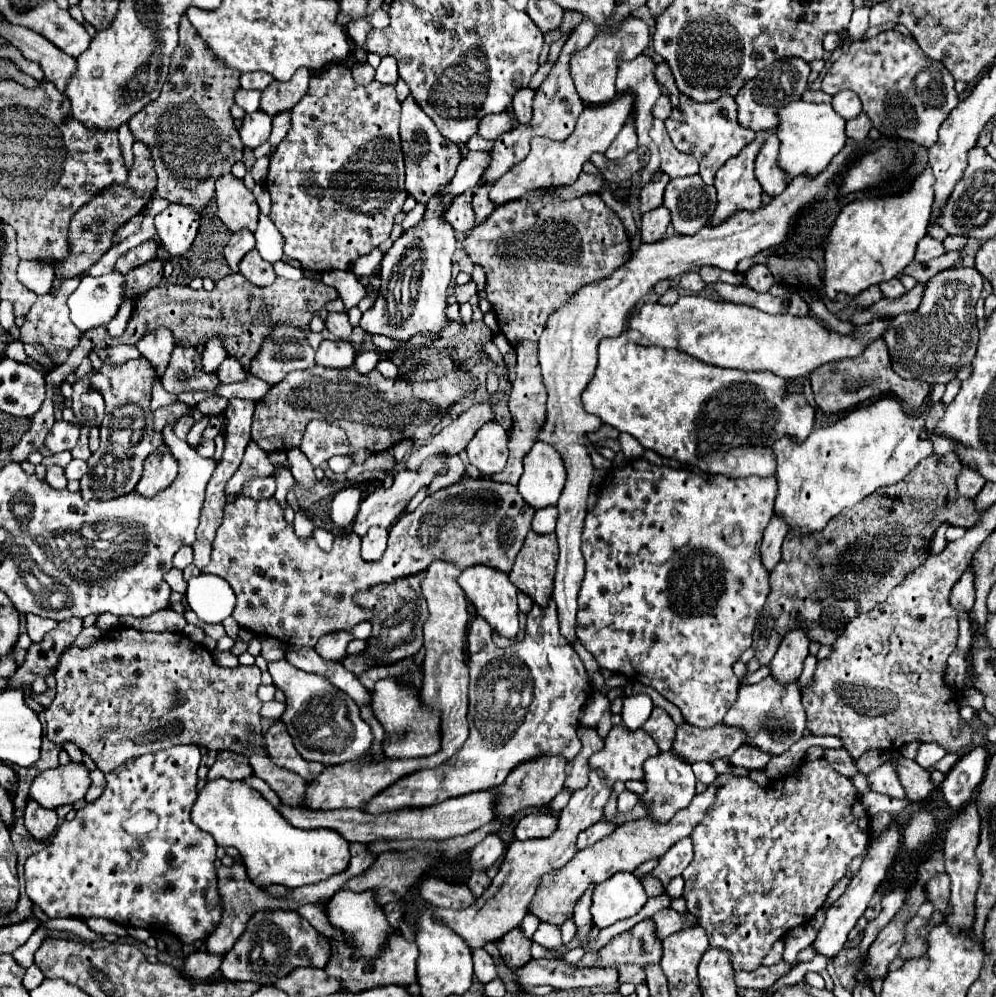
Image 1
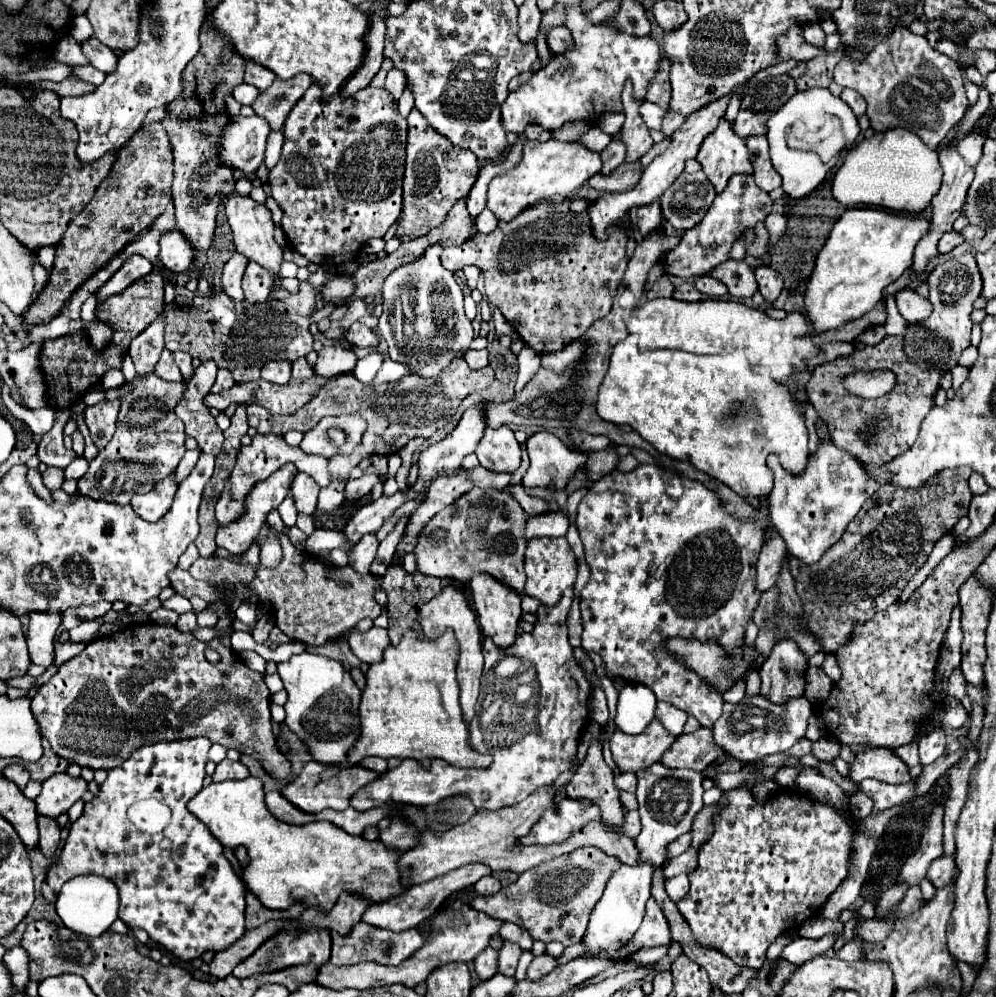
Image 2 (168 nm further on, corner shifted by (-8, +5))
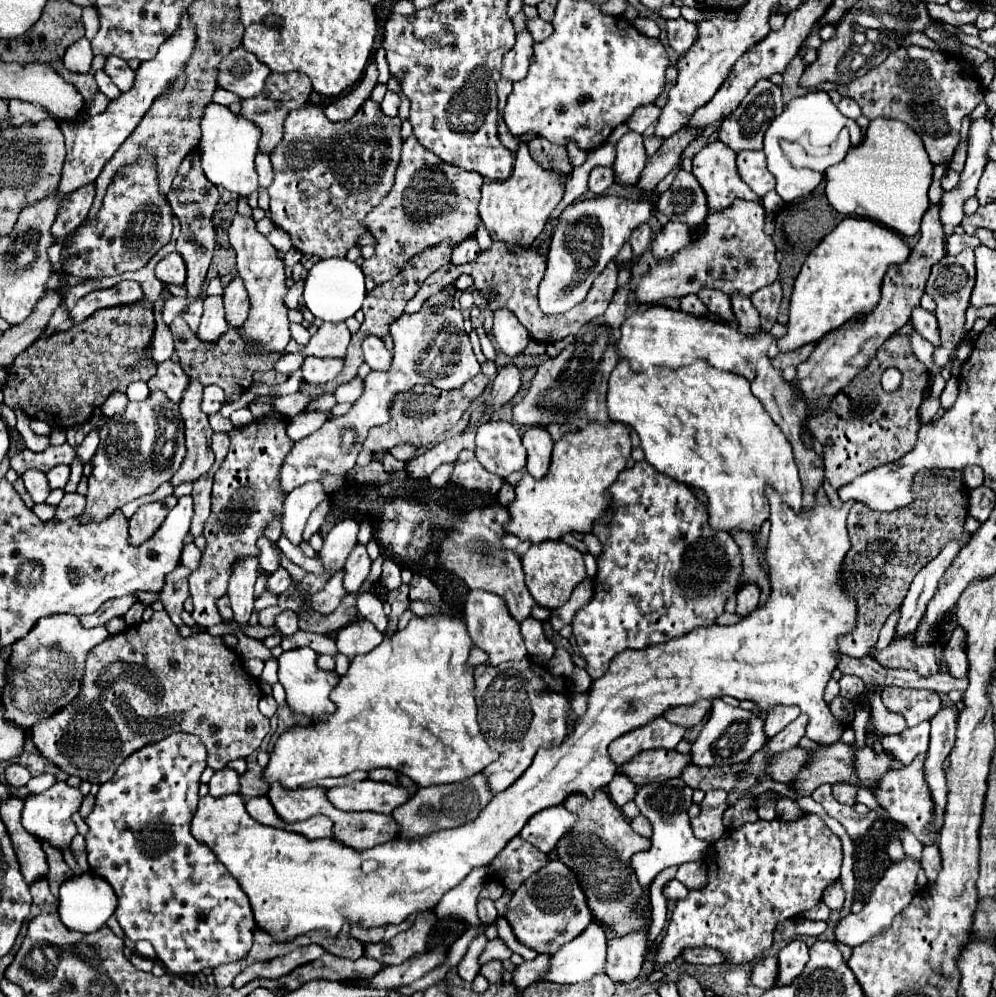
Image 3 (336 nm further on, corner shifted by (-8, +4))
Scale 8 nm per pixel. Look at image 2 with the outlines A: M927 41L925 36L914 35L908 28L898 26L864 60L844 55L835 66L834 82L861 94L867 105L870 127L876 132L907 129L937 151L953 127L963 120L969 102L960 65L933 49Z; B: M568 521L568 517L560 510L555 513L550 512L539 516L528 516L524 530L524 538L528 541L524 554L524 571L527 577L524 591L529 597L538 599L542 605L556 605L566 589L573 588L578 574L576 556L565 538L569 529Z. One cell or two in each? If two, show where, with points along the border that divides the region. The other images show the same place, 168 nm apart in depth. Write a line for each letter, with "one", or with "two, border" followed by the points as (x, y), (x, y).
A: one
B: two, border (564, 537), (562, 535), (541, 535), (533, 537), (528, 542)

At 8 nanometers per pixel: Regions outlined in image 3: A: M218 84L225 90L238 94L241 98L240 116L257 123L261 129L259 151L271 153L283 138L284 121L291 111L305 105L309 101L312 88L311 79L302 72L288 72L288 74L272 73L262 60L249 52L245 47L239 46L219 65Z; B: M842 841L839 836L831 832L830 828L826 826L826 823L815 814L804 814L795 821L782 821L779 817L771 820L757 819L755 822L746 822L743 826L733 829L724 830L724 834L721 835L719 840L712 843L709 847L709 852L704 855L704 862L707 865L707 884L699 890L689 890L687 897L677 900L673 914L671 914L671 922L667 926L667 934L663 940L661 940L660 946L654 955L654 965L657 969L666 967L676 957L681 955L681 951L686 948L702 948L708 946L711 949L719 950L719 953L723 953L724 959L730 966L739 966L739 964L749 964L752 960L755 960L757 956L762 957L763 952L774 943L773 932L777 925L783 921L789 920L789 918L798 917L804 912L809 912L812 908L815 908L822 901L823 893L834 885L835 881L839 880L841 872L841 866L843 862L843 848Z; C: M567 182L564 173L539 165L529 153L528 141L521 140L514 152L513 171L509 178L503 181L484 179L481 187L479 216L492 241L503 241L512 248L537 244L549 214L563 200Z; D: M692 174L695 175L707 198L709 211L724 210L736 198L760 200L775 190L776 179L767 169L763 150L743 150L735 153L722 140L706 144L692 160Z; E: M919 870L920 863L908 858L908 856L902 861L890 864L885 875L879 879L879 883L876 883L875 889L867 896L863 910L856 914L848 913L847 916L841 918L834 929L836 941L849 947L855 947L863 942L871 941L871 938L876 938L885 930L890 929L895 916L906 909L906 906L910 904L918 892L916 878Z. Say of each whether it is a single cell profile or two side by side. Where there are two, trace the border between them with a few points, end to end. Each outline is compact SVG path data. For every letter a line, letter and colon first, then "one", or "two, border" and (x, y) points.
A: two, border (272, 73), (266, 78), (265, 85), (260, 93), (244, 99)
B: one
C: one
D: two, border (738, 153), (735, 159), (738, 173), (759, 199)
E: one

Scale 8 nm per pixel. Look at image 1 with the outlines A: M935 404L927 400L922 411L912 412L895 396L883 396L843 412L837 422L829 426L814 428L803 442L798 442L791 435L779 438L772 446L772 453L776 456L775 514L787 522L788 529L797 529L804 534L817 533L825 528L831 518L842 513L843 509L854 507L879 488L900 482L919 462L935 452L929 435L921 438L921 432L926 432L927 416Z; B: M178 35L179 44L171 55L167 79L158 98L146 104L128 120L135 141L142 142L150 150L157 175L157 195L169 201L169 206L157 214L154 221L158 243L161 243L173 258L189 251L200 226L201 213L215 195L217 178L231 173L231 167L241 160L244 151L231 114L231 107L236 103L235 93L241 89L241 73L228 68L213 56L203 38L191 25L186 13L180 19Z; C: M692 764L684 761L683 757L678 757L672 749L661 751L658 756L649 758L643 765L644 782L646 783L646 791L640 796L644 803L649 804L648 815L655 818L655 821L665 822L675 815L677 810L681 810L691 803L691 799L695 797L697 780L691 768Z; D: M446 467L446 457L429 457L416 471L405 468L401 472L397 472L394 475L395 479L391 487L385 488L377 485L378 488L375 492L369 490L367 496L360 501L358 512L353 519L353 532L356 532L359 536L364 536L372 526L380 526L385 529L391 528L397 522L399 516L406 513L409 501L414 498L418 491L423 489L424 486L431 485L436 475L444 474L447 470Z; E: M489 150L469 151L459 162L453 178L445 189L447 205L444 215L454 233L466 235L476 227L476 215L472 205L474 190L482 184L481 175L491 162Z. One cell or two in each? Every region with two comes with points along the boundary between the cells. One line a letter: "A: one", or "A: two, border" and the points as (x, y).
A: one
B: two, border (169, 203), (174, 201), (192, 205), (200, 213)
C: one
D: one
E: two, border (473, 190), (468, 188), (460, 193), (448, 206)

